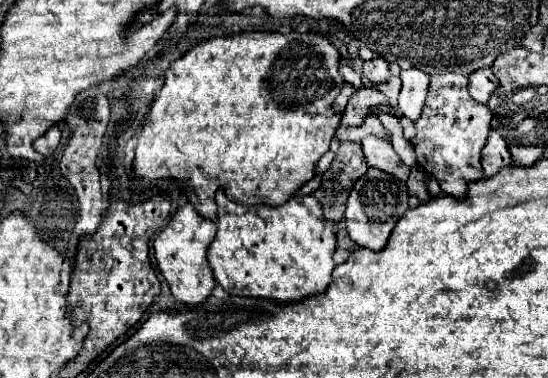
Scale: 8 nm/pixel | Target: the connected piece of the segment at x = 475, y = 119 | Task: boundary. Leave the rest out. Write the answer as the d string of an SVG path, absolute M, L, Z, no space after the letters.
M456 72L432 76L424 110L414 122L416 136L410 142L416 150L418 164L438 180L446 196L464 198L468 192L468 184L484 178L480 158L490 134L490 120L490 108L476 104L468 94L466 76Z

